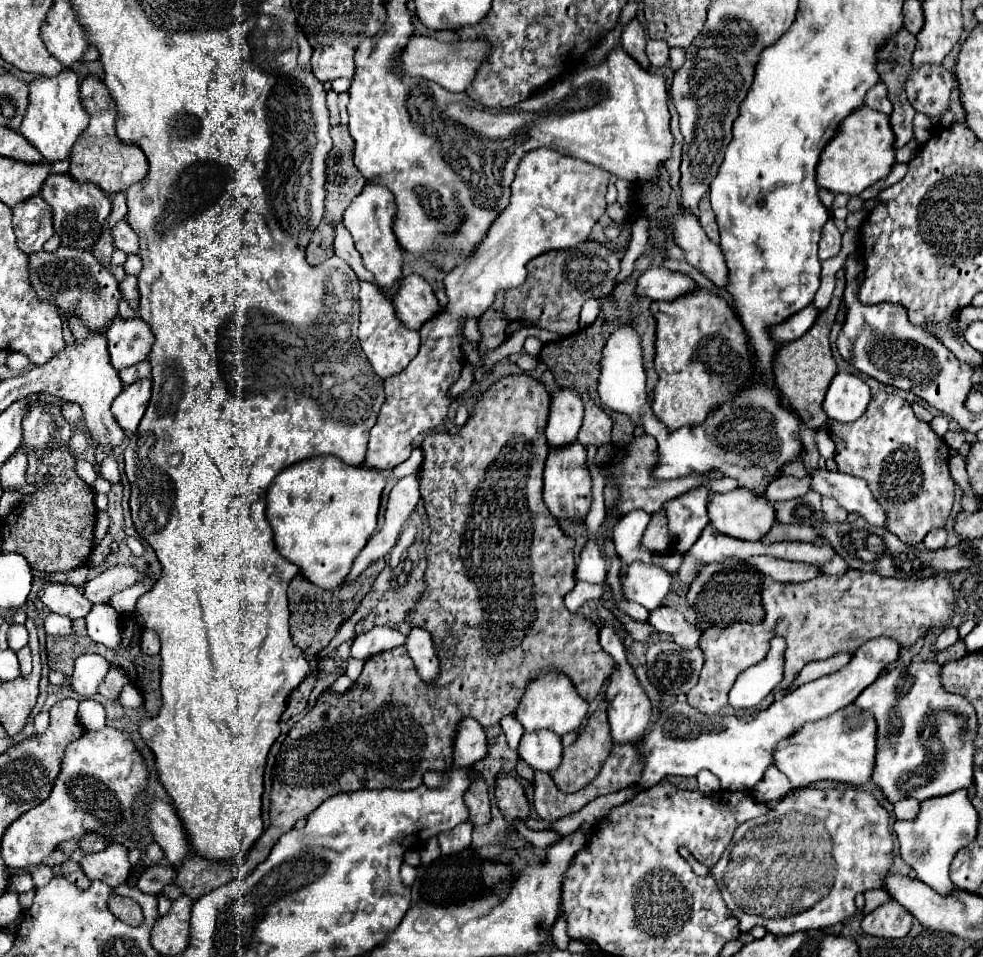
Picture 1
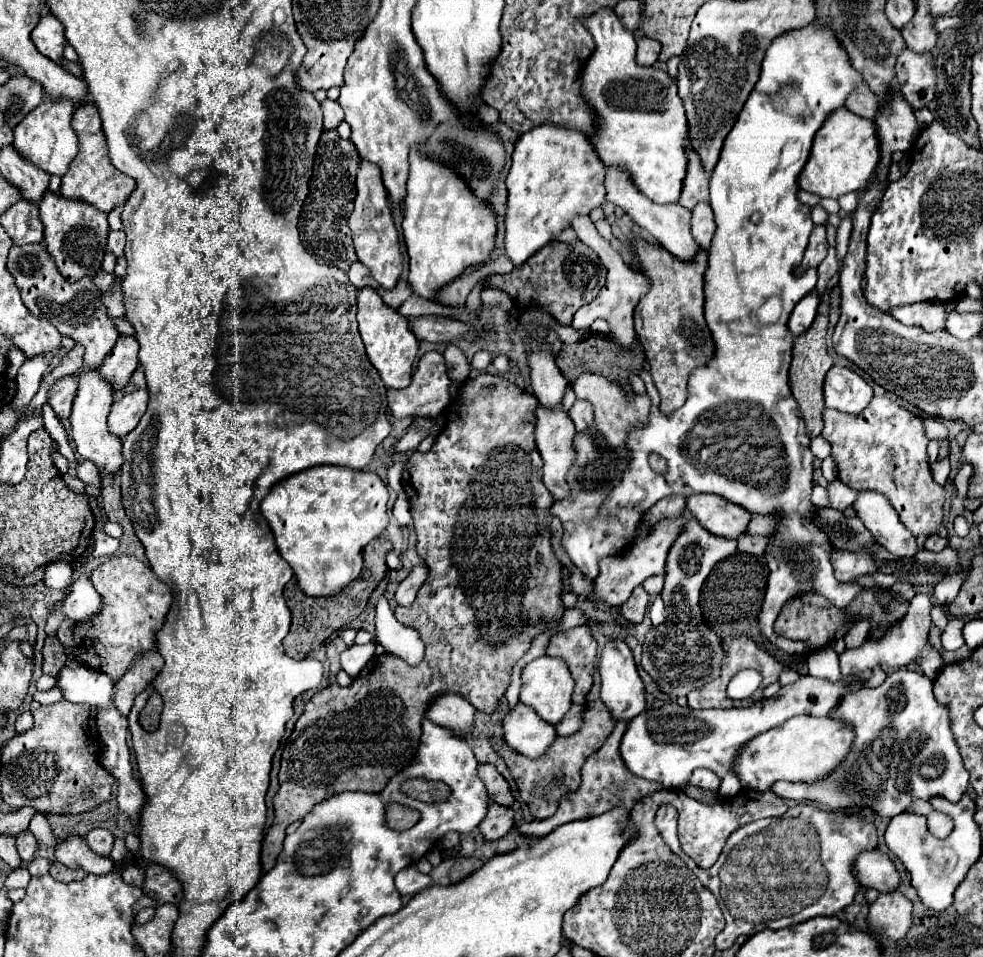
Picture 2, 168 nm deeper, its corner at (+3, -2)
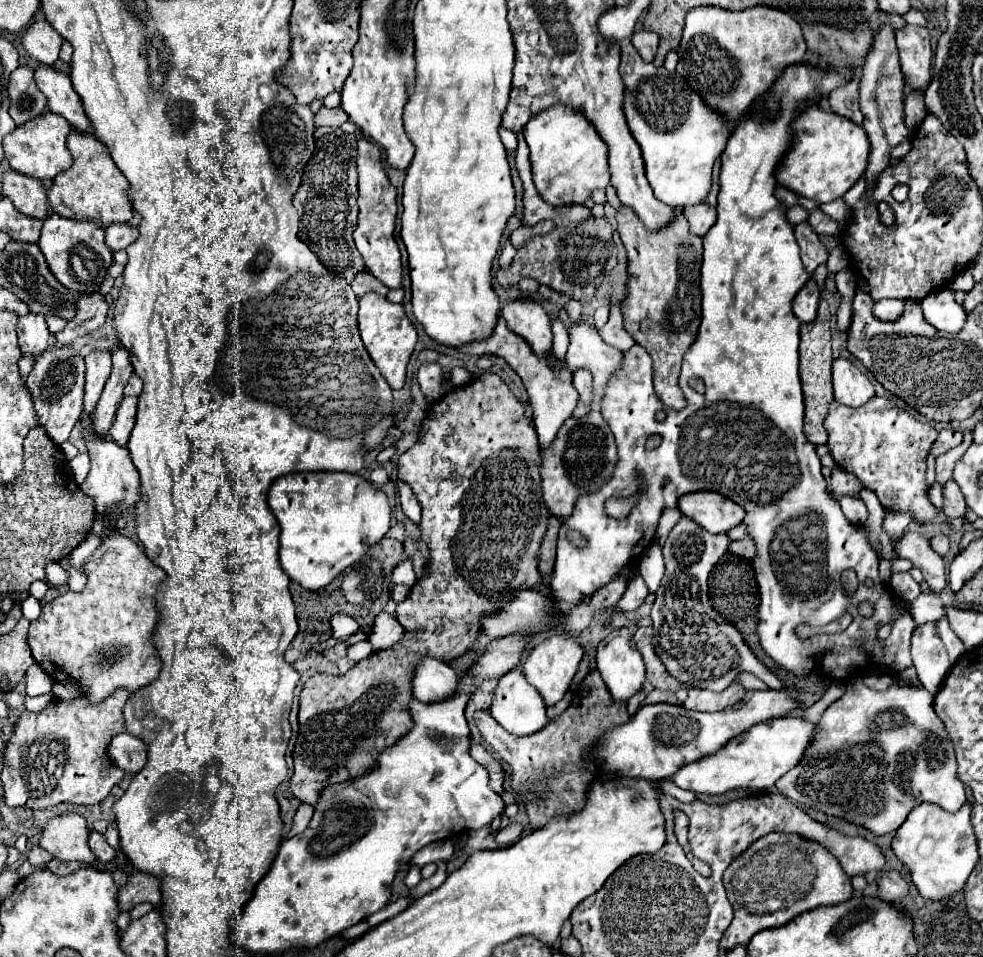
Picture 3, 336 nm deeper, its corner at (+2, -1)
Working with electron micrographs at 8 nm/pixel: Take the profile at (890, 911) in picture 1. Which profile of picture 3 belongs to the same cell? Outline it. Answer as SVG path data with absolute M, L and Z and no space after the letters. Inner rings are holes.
M882 872L880 880L878 880L878 896L884 902L890 904L898 904L900 900L904 900L908 896L908 884L906 880L898 874L898 872Z

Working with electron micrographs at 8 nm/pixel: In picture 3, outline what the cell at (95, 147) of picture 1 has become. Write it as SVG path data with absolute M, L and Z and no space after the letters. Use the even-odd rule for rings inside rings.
M74 130L68 136L68 148L74 156L74 164L70 166L70 170L58 174L58 178L54 178L54 186L48 190L48 202L52 212L76 220L94 220L104 228L114 222L128 222L132 218L132 200L128 196L130 184L110 160L108 148L98 142L92 132Z

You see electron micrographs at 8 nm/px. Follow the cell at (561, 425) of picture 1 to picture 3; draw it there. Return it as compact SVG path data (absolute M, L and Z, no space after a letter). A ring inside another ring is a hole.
M508 302L500 316L506 320L508 328L524 336L538 358L546 358L552 350L552 326L544 308L536 302Z

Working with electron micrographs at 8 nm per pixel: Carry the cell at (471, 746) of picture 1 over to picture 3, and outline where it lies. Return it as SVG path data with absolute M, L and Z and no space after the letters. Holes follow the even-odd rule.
M430 658L430 660L422 660L418 664L416 674L414 674L414 698L416 700L420 700L420 702L442 702L442 700L448 700L450 694L454 696L456 686L458 686L458 676L446 662Z

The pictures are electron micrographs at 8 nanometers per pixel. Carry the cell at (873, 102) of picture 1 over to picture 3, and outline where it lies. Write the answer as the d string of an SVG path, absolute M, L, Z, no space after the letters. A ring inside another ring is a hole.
M852 78L846 86L836 88L828 96L828 108L840 116L850 118L856 124L862 124L862 112L858 104L858 78Z

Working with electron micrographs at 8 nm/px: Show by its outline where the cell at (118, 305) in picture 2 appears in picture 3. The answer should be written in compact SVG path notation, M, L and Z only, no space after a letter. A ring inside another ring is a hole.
M100 292L86 294L78 302L76 318L70 320L66 324L66 328L56 332L54 336L56 336L56 340L60 344L70 344L72 340L76 340L80 336L86 336L86 334L98 330L106 322L106 316L108 316L106 298Z

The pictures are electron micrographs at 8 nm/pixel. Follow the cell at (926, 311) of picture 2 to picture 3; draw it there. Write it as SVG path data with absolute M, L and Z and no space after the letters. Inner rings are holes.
M880 300L874 304L874 316L880 320L896 320L904 312L904 300Z

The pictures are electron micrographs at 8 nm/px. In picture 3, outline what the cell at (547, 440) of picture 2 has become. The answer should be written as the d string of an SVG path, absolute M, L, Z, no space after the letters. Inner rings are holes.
M498 318L492 334L486 340L458 346L458 350L466 352L466 354L478 354L478 356L480 354L494 354L494 356L504 358L512 366L512 370L522 378L522 382L528 390L528 396L530 396L528 402L534 410L534 428L538 434L540 448L542 450L550 448L550 444L556 440L558 430L562 428L564 420L568 420L572 416L576 402L578 402L578 392L574 392L574 386L572 386L572 372L566 368L566 364L556 366L556 360L552 354L550 354L550 358L538 360L536 354L530 350L530 346L520 336L516 336L514 332L508 330L508 326L502 318Z

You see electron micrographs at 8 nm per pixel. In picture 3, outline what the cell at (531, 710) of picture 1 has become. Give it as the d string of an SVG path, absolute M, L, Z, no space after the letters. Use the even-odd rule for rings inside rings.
M552 634L550 638L546 638L542 644L538 644L530 652L522 670L524 670L526 680L540 692L546 706L554 706L556 702L560 702L564 698L564 694L568 692L568 686L578 670L582 654L584 654L582 646L578 642L574 642L572 638L568 638L566 634Z

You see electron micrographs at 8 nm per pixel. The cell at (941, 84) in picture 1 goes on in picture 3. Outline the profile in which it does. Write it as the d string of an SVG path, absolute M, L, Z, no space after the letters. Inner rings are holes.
M906 24L896 32L900 66L908 88L926 90L930 84L930 66L932 66L932 46L928 28Z

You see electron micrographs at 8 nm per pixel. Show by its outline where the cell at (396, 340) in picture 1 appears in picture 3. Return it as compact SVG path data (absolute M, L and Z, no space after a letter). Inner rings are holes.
M368 292L360 298L360 310L358 310L358 328L360 336L364 340L364 346L390 384L392 390L400 390L406 382L406 366L410 362L410 356L414 352L414 346L418 342L418 332L414 324L408 320L404 308L400 304L388 302L384 296L378 296L376 292Z

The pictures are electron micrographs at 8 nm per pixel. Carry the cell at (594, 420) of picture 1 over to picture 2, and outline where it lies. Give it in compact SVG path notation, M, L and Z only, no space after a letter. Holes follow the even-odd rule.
M577 399L573 403L573 407L569 409L569 417L573 419L577 431L587 429L589 427L589 421L593 419L593 405L589 401L585 401L585 399Z

